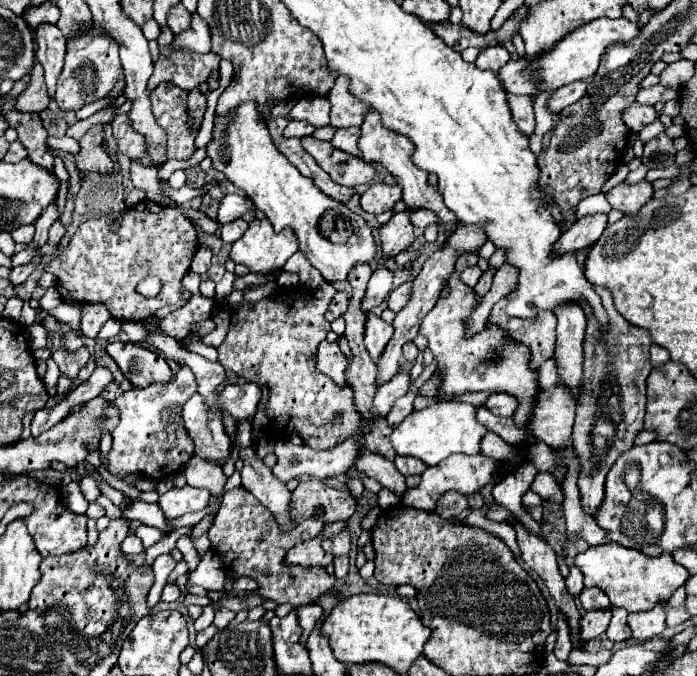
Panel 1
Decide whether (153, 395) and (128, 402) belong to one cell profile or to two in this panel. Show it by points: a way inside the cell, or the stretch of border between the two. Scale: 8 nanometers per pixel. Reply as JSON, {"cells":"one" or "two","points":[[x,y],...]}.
{"cells":"one","points":[[130,403]]}

